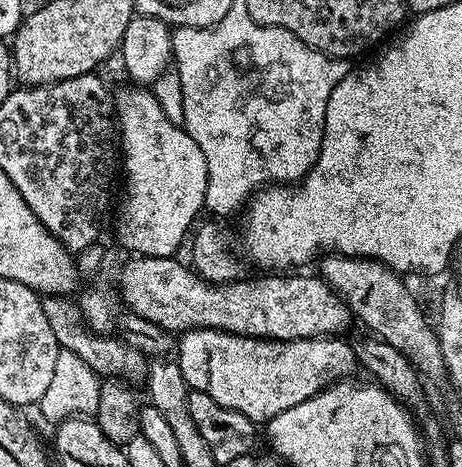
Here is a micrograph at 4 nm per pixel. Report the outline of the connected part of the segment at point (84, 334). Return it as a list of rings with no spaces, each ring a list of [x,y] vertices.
[[[45,296],[42,299],[43,314],[47,314],[47,322],[51,322],[51,331],[55,333],[58,349],[66,348],[71,354],[79,354],[91,370],[102,378],[123,380],[126,384],[141,386],[149,379],[150,357],[144,356],[135,346],[113,334],[90,332],[89,325],[81,316],[81,305],[69,296]]]

